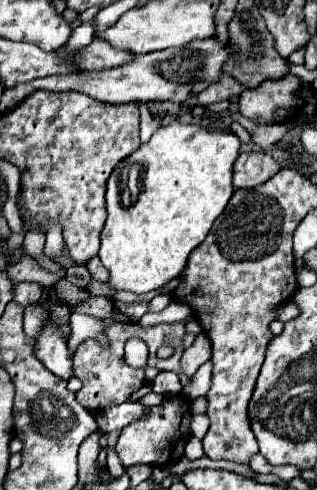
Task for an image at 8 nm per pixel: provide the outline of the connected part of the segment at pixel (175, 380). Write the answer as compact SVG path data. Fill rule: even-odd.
M163 371L163 373L159 373L159 375L151 381L151 389L153 389L155 393L161 393L161 395L167 395L167 397L173 397L173 395L179 395L179 393L181 393L183 385L181 385L177 373Z

